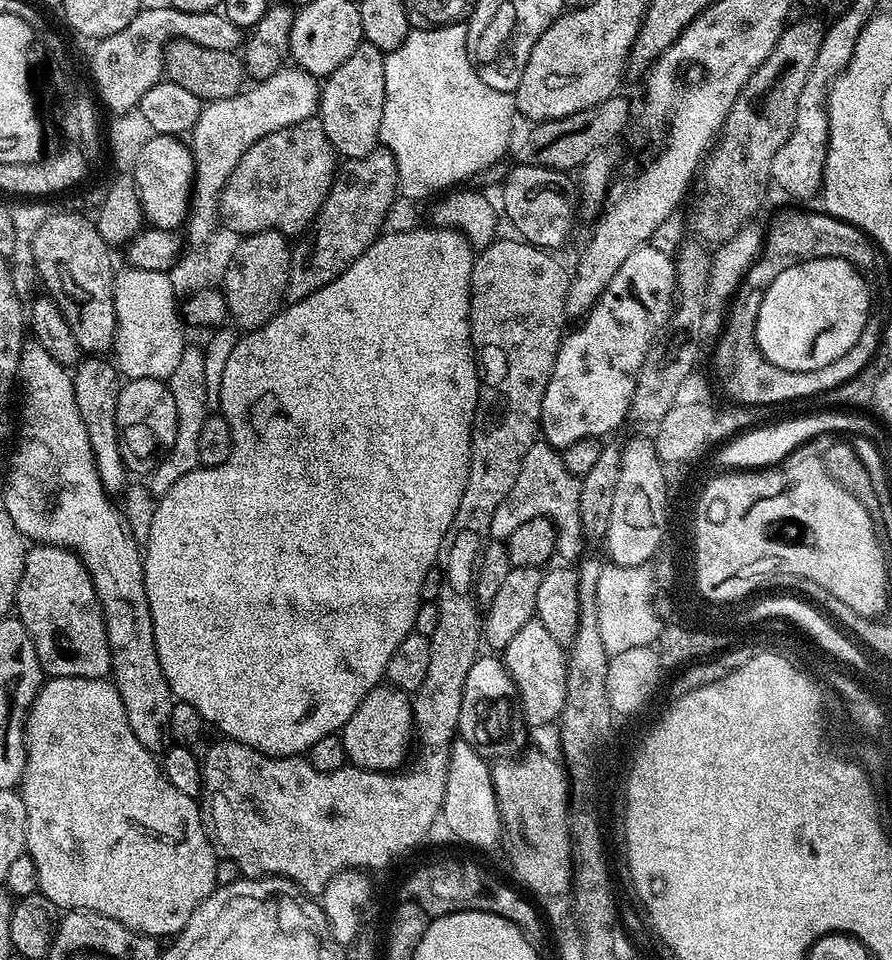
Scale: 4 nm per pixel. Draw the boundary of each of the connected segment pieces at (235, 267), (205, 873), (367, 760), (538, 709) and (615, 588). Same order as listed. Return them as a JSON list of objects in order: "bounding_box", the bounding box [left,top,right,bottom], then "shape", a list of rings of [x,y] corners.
[{"bounding_box":[222,232,292,330],"shape":[[[254,232],[245,235],[237,246],[233,261],[225,270],[222,293],[231,323],[240,330],[260,328],[282,307],[288,290],[292,248],[289,237],[280,232]]]},{"bounding_box":[18,676,217,937],"shape":[[[54,676],[45,679],[40,686],[40,692],[34,698],[32,707],[28,709],[28,718],[24,721],[24,745],[28,747],[26,770],[20,779],[18,791],[22,802],[26,802],[26,854],[34,858],[38,866],[39,892],[60,910],[75,910],[77,912],[97,912],[106,918],[114,918],[114,922],[122,922],[135,932],[146,936],[175,937],[182,929],[193,923],[192,915],[196,907],[203,905],[213,895],[216,888],[216,856],[217,849],[210,839],[202,808],[191,796],[182,794],[182,790],[174,790],[164,777],[163,767],[157,757],[148,752],[134,738],[134,730],[130,730],[126,718],[126,706],[122,706],[122,698],[118,694],[115,683],[111,679],[95,680],[94,678],[70,678],[69,676]]]},{"bounding_box":[342,686,414,772],"shape":[[[391,686],[371,688],[360,699],[351,718],[345,722],[342,739],[348,759],[355,767],[371,772],[397,771],[409,759],[410,749],[414,744],[412,701],[409,693]]]},{"bounding_box":[502,619,568,725],"shape":[[[533,619],[510,638],[502,650],[504,665],[516,684],[518,707],[525,725],[548,724],[559,721],[560,712],[566,702],[566,666],[568,657],[565,645],[554,642],[553,636],[542,626],[542,622]]]},{"bounding_box":[598,563,654,655],"shape":[[[609,563],[601,567],[598,578],[598,630],[609,655],[642,646],[650,640],[650,604],[648,590],[654,574],[648,564],[622,566]]]}]

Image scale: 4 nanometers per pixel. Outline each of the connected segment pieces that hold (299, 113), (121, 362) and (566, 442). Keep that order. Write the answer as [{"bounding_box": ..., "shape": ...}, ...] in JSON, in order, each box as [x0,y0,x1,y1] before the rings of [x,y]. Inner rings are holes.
[{"bounding_box":[186,66,321,245],"shape":[[[285,66],[270,74],[270,78],[245,87],[237,96],[210,100],[201,107],[198,122],[190,133],[196,174],[192,178],[186,229],[193,245],[204,244],[216,232],[220,195],[242,154],[246,154],[254,142],[266,138],[266,134],[274,134],[274,130],[286,130],[286,126],[313,119],[320,106],[321,87],[321,81],[309,72],[295,66]]]},{"bounding_box":[110,266,186,381],"shape":[[[131,266],[115,273],[112,282],[112,298],[114,314],[116,315],[116,337],[110,349],[114,363],[121,377],[128,380],[150,378],[151,380],[167,381],[170,374],[182,359],[182,350],[186,346],[184,340],[184,326],[180,322],[181,313],[176,313],[176,300],[178,294],[171,285],[168,272],[155,272],[154,270],[138,270]]]},{"bounding_box":[540,246,676,450],"shape":[[[651,246],[639,248],[626,258],[626,262],[622,262],[622,266],[618,266],[618,274],[610,278],[606,290],[583,317],[581,324],[584,325],[573,332],[571,329],[560,342],[554,370],[550,382],[546,382],[546,394],[542,398],[540,432],[543,443],[563,450],[582,439],[601,438],[614,431],[624,419],[629,419],[640,364],[656,332],[671,316],[675,295],[676,265],[673,257],[662,250]]]}]

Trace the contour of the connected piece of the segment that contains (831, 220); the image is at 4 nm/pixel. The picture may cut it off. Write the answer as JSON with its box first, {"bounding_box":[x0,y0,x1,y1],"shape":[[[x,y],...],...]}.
{"bounding_box":[745,208,874,288],"shape":[[[788,208],[780,212],[763,233],[763,244],[760,256],[745,272],[748,280],[746,288],[750,286],[770,286],[774,278],[778,278],[776,272],[782,274],[782,270],[790,270],[803,260],[810,260],[814,256],[843,256],[845,258],[857,258],[856,256],[868,256],[874,252],[874,244],[871,239],[865,237],[860,229],[855,228],[844,220],[829,216],[823,210],[817,212],[803,212],[800,208]]]}

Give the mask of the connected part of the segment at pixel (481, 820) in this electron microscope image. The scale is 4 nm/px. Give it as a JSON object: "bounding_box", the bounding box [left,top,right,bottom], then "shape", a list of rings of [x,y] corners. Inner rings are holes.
{"bounding_box":[440,739,504,852],"shape":[[[455,739],[450,746],[450,762],[446,770],[446,794],[440,811],[442,824],[456,840],[468,848],[481,848],[484,852],[499,849],[504,835],[504,824],[500,821],[498,798],[494,794],[492,772],[485,757],[477,752],[470,742]]]}

